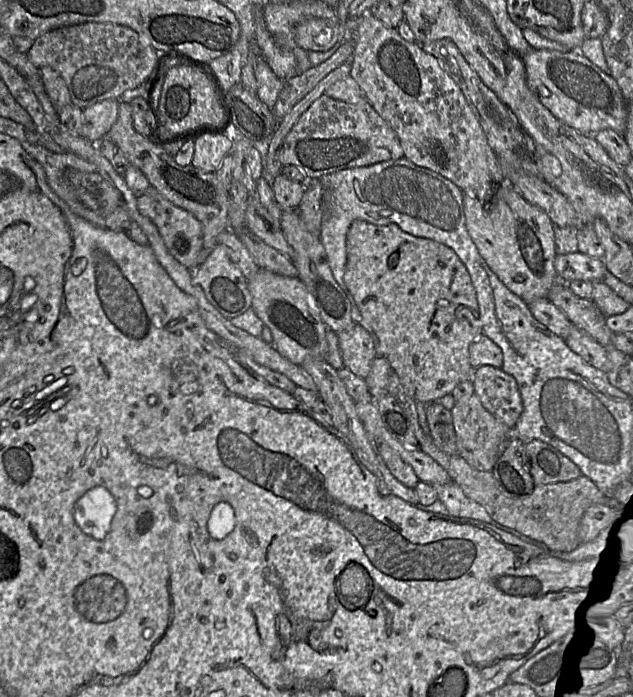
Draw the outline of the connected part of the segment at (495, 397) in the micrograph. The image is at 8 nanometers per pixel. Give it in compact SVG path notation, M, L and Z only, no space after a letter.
M480 366L472 374L474 394L483 407L512 430L518 421L523 403L513 376L501 368Z

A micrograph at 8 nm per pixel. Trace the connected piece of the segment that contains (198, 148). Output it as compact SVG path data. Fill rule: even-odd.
M205 134L195 142L192 165L207 172L216 172L232 147L233 142L226 135Z

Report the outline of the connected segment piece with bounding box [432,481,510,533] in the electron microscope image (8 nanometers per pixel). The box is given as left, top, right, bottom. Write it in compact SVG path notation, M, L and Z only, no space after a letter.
M453 481L444 485L432 485L437 493L438 499L447 509L447 514L463 519L481 521L491 526L510 533L509 527L503 526L494 521L487 511L479 504L469 499L462 489Z

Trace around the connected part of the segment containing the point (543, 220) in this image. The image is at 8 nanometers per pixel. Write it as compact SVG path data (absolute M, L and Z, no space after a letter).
M507 183L499 185L494 196L486 203L464 193L463 208L469 236L481 257L501 282L527 305L535 300L548 298L551 288L558 282L554 268L554 260L557 256L555 226L548 215L540 208L529 204L516 189Z

